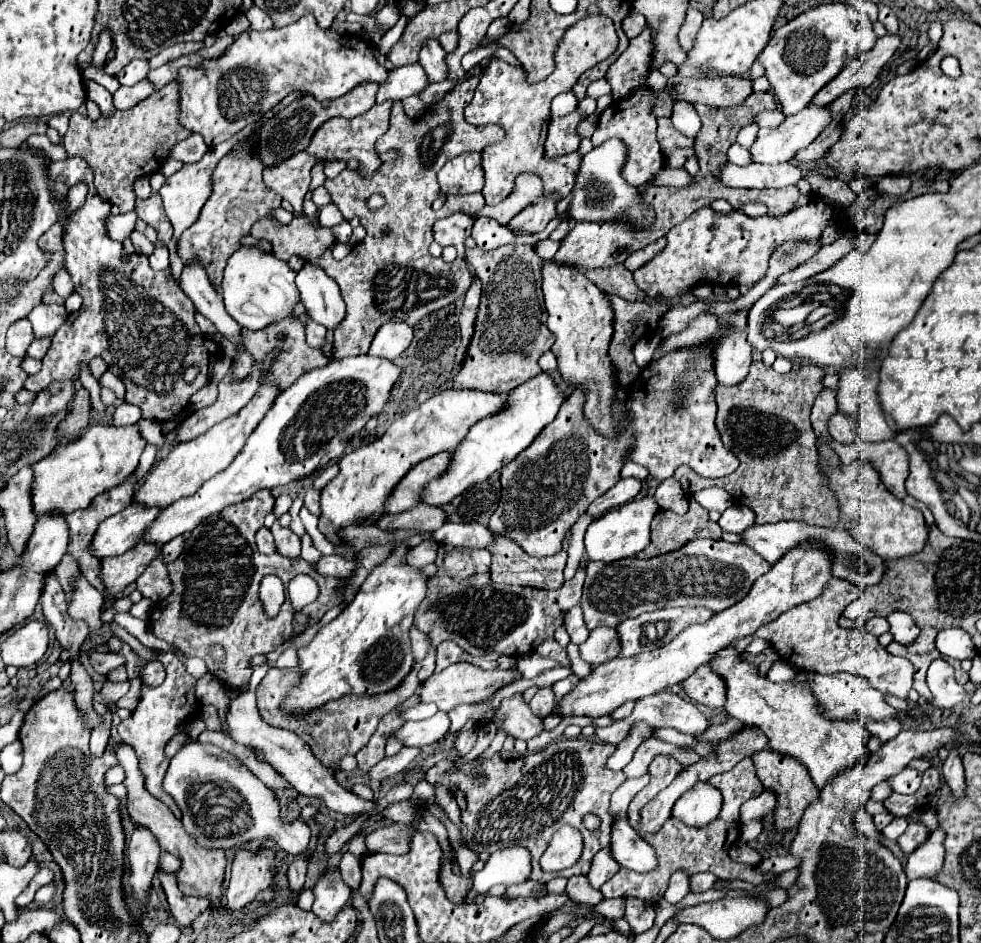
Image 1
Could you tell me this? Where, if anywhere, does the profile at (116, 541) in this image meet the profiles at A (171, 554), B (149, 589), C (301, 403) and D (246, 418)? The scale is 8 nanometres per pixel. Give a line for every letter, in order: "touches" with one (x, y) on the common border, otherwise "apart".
A: apart
B: apart
C: touches (149, 525)
D: touches (147, 506)

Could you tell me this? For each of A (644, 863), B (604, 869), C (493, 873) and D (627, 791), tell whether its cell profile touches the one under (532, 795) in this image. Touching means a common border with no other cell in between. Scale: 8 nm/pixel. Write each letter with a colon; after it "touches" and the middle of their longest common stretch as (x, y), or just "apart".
A: touches (611, 832)
B: touches (590, 863)
C: touches (523, 847)
D: touches (610, 800)

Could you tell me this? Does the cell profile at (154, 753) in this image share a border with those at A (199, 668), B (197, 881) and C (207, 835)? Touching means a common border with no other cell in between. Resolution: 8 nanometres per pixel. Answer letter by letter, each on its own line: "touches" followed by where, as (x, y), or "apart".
A: touches (188, 671)
B: touches (143, 780)
C: touches (168, 793)

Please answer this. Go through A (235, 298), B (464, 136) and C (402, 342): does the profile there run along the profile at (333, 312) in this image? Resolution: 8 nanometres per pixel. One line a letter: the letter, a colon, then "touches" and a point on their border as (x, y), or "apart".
A: touches (296, 287)
B: touches (336, 284)
C: apart

